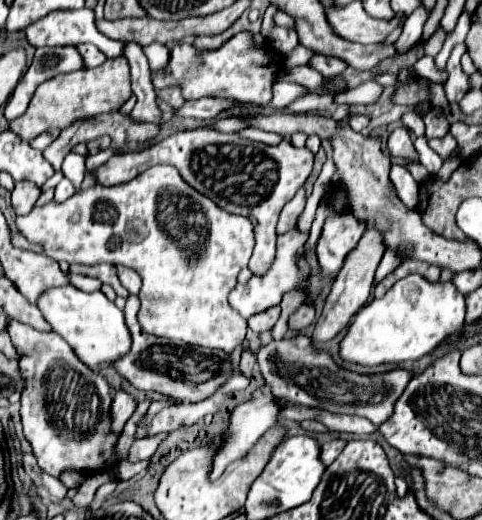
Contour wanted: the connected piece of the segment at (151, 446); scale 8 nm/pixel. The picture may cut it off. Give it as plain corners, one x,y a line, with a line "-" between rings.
154,434
154,436
148,436
144,440
134,440
130,450
128,450
128,460
130,462
138,462
138,460
146,460
150,458
156,448
166,440
168,434

